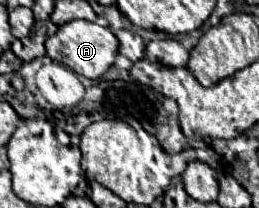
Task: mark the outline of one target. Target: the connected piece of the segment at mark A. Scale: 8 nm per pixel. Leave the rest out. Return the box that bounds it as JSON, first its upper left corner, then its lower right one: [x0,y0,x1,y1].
[46,20,118,78]

